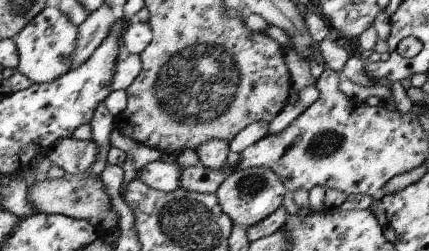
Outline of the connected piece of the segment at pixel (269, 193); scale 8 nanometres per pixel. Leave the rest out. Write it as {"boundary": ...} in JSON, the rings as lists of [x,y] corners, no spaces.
{"boundary":[[[247,168],[235,170],[226,177],[215,194],[223,213],[231,218],[232,224],[237,228],[246,229],[277,211],[283,198],[287,196],[286,193],[284,183],[281,183],[280,177],[277,177],[271,169]]]}

